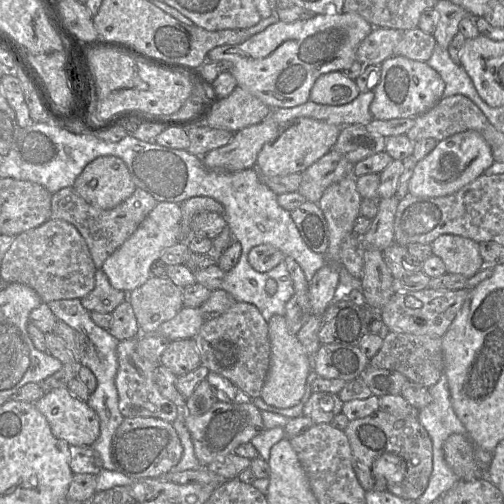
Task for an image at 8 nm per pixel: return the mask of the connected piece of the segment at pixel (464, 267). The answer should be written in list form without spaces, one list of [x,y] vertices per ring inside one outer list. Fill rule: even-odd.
[[[445,234],[430,245],[433,255],[444,262],[447,273],[471,278],[485,266],[479,252],[479,243],[472,239]]]

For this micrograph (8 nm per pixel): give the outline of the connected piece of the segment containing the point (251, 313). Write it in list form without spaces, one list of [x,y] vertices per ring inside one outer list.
[[[246,302],[234,303],[220,316],[206,319],[193,340],[202,366],[227,378],[250,399],[260,397],[269,370],[271,348],[268,321],[256,306]]]

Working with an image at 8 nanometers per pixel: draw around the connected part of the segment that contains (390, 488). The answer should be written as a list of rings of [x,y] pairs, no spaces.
[[[385,411],[349,421],[343,430],[348,438],[352,466],[366,491],[386,491],[400,498],[417,500],[432,472],[432,441],[416,414],[396,416]]]

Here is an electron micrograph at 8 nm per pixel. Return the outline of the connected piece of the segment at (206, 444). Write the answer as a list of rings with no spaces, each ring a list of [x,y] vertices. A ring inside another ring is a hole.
[[[217,401],[203,415],[193,416],[186,413],[184,419],[191,435],[195,455],[203,468],[233,453],[239,445],[250,442],[264,429],[261,410],[251,401],[242,403]]]

